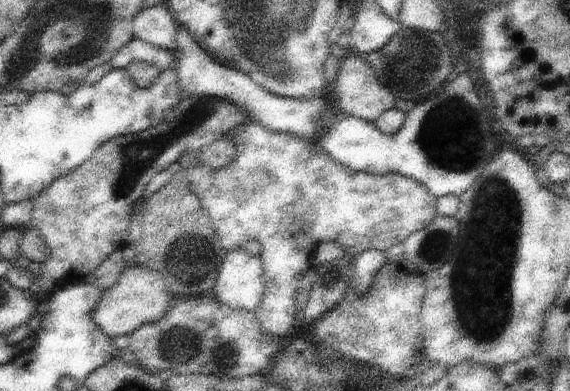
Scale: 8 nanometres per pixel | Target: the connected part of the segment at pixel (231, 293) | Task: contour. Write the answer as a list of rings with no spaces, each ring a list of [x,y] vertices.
[[[245,248],[226,253],[222,266],[219,267],[218,282],[212,291],[216,300],[230,306],[230,308],[242,308],[256,312],[256,308],[262,304],[266,284],[264,262],[260,256],[248,254]]]

